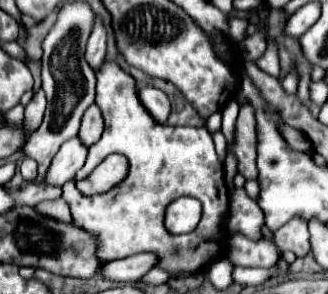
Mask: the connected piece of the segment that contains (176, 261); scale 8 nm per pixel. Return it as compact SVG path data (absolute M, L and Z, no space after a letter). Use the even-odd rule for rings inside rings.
M104 62L96 78L96 104L104 116L104 134L90 146L88 160L82 170L78 170L76 178L62 186L62 198L70 206L72 224L94 238L100 262L126 258L136 252L152 252L158 256L156 266L170 276L202 272L212 260L226 252L224 216L230 204L224 166L214 152L210 132L204 126L168 126L152 120L136 96L134 80L114 62ZM110 154L126 156L130 166L128 176L120 182L122 192L116 192L114 186L102 196L84 196L76 188L76 182L90 176ZM180 196L194 196L202 202L202 220L190 234L176 236L164 226L164 210Z

